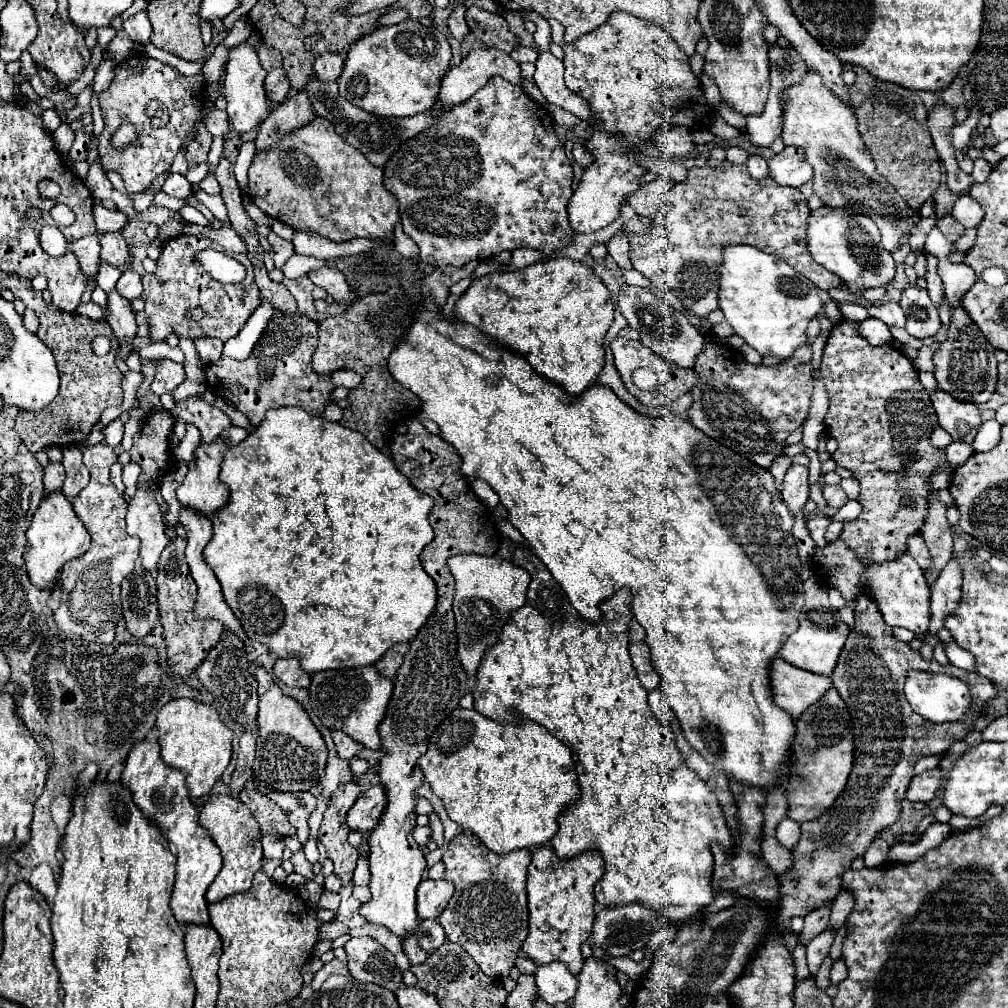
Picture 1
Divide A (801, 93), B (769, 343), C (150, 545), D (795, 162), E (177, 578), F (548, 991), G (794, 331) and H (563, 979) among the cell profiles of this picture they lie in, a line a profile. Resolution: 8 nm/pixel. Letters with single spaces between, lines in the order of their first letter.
A
B G
C
D
E
F H

